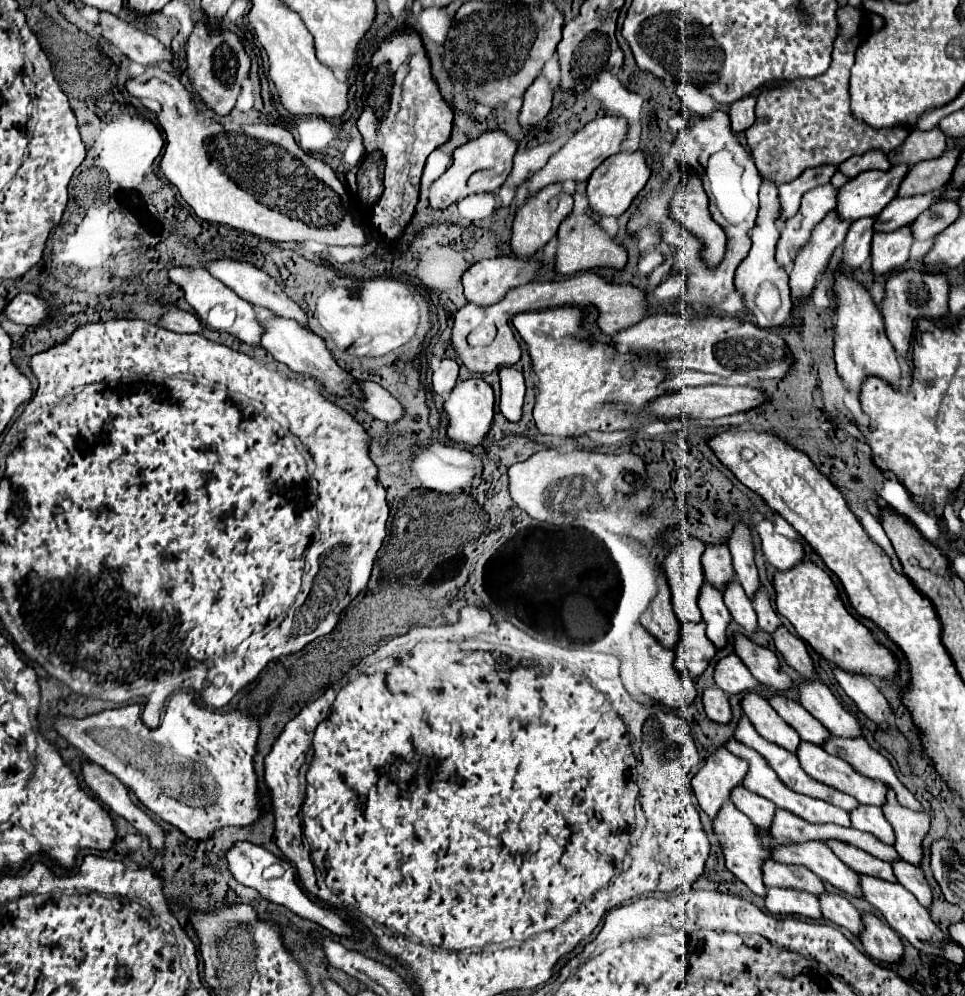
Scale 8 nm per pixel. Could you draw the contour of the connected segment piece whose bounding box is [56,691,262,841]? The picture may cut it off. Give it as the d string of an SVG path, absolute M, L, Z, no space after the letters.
M180 691L168 701L158 729L150 731L142 723L140 713L142 705L132 703L116 709L104 709L84 719L58 717L56 731L88 755L96 765L104 767L130 791L134 791L142 805L170 825L178 827L190 839L206 841L222 827L250 827L260 819L258 777L254 773L254 753L260 733L258 717L246 715L238 709L228 713L206 709L198 703L196 693L192 691Z

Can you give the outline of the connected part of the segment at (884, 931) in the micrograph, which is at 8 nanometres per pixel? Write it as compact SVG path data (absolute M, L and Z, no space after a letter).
M862 915L862 921L866 925L862 935L862 945L866 953L884 963L898 963L904 957L904 945L898 933L874 915Z

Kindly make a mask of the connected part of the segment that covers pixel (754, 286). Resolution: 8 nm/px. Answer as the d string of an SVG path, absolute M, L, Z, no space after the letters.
M764 179L762 187L760 187L758 225L752 231L752 249L736 271L736 287L744 293L748 315L758 327L764 327L764 329L774 329L780 323L784 323L790 317L790 309L792 309L788 275L776 263L776 243L778 243L778 237L780 237L780 229L776 225L778 219L780 219L778 187L772 179Z

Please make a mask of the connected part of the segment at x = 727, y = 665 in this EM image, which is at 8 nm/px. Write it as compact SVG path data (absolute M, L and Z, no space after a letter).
M736 653L724 657L718 661L716 671L714 671L716 685L726 693L726 695L738 695L738 693L760 693L762 685L752 677L748 667L740 661Z

